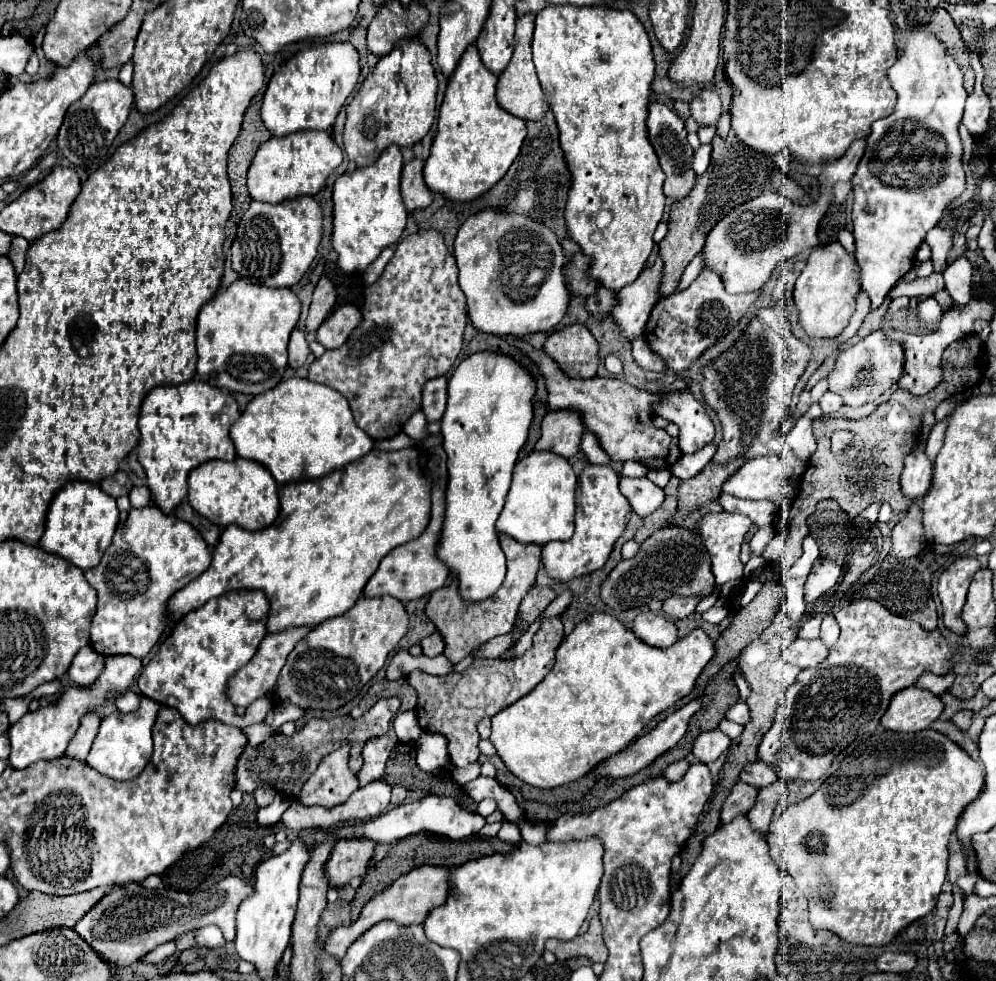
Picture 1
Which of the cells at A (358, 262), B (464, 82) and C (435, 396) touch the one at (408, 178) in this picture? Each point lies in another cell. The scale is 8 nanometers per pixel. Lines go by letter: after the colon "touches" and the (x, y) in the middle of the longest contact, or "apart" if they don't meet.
A: touches (400, 191)
B: touches (424, 180)
C: apart

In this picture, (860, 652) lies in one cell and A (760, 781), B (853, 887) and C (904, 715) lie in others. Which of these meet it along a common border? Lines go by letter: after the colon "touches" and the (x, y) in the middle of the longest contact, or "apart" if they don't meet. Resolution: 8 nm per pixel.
A: touches (769, 764)
B: touches (872, 732)
C: touches (891, 699)

